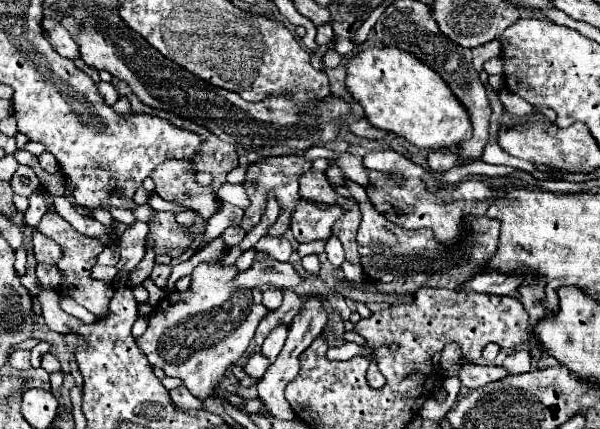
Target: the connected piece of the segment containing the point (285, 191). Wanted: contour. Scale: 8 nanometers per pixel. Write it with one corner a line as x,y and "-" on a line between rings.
287,155
287,157
269,157
269,159
263,159
259,163
253,163
247,171
247,177
245,177
245,189
247,189
247,195
249,195
249,201
251,201
251,207
245,209
245,215
243,215
243,221
241,221
241,227
245,231
249,231
251,227
255,227
261,219
261,215
265,213
265,205
267,205
267,191
273,191
277,195
277,201
281,207
287,207
289,211
295,209
295,205
299,203
299,179
293,179
293,177
301,177
307,169
311,169
311,161
307,161
303,155

